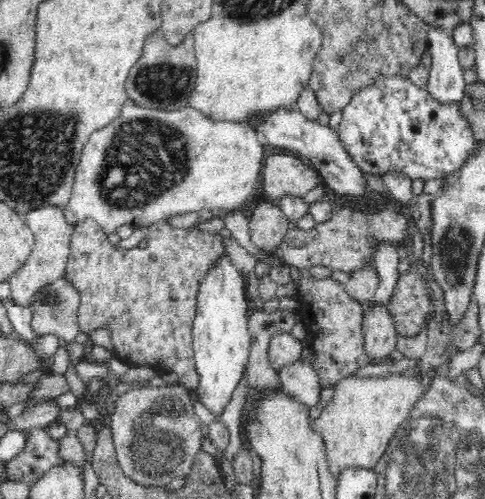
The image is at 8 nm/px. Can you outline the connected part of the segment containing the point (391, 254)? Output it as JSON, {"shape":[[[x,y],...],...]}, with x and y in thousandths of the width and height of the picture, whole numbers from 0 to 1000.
{"shape":[[[786,493],[771,519],[771,539],[779,547],[781,567],[769,599],[761,607],[802,605],[823,559],[825,509],[810,493]]]}

